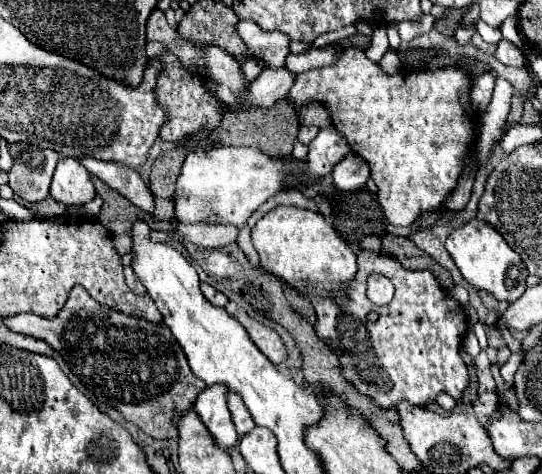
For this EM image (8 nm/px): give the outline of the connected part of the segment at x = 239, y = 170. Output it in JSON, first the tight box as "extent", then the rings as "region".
{"extent":[175,126,351,266],"region":[[[327,126],[327,128],[321,128],[317,138],[309,144],[309,154],[307,154],[307,160],[297,160],[295,156],[287,156],[287,158],[271,158],[267,156],[265,152],[261,152],[259,148],[245,148],[245,146],[219,146],[219,148],[211,148],[211,150],[197,150],[197,152],[191,152],[187,154],[185,162],[183,162],[183,168],[181,168],[181,174],[177,178],[177,188],[175,188],[175,214],[177,214],[177,220],[179,222],[205,222],[205,224],[215,224],[215,222],[221,222],[221,224],[233,224],[233,226],[239,226],[241,232],[239,232],[239,246],[243,250],[243,254],[247,256],[247,260],[253,264],[253,266],[259,266],[259,260],[257,260],[257,254],[253,250],[253,244],[251,244],[251,230],[245,226],[247,218],[261,206],[265,204],[271,196],[279,194],[279,192],[285,192],[285,190],[293,190],[295,186],[303,186],[303,184],[313,184],[325,176],[331,176],[333,168],[351,152],[347,140],[335,130],[335,126]]]}

